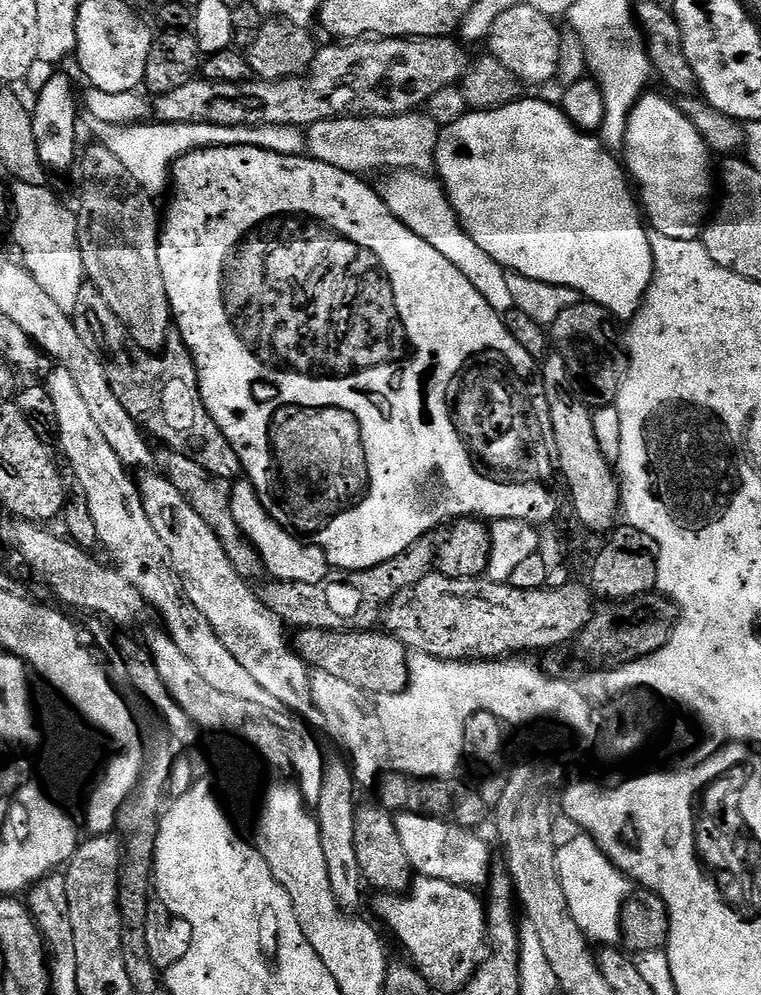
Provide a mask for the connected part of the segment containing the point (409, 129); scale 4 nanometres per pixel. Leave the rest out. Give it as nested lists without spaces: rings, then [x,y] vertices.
[[[423,111],[403,112],[400,116],[353,116],[345,114],[335,120],[323,120],[311,125],[306,132],[306,152],[314,160],[321,160],[330,166],[338,166],[338,170],[368,174],[364,172],[380,172],[385,170],[407,170],[410,172],[433,171],[436,163],[436,147],[440,141],[441,125]]]

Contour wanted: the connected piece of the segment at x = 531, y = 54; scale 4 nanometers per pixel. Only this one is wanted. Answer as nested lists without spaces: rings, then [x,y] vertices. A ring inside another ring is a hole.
[[[514,6],[506,14],[498,14],[486,41],[487,51],[506,70],[510,70],[525,85],[544,84],[556,80],[558,70],[559,44],[561,29],[551,16],[534,10],[531,6]]]

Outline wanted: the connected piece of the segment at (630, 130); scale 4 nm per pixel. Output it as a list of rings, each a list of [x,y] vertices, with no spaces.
[[[652,90],[645,91],[633,107],[622,145],[622,153],[624,152],[622,160],[626,165],[627,175],[631,177],[638,189],[638,200],[651,231],[666,234],[666,238],[700,240],[706,217],[709,215],[708,199],[712,196],[712,188],[714,192],[713,157],[709,153],[706,142],[698,134],[698,130],[690,126],[682,110],[673,101],[671,104],[667,100],[669,99],[667,95],[664,96],[659,96]]]

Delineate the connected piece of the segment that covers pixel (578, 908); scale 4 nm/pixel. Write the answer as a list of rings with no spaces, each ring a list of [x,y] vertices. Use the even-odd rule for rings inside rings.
[[[576,835],[580,836],[566,843],[563,841],[557,847],[557,869],[568,908],[589,941],[600,946],[617,945],[621,941],[621,908],[631,895],[632,882],[618,871],[591,836]]]

